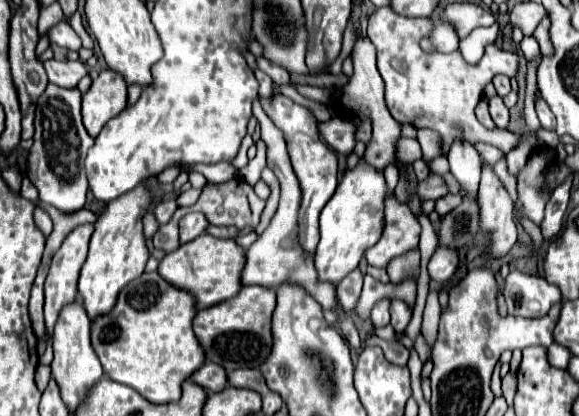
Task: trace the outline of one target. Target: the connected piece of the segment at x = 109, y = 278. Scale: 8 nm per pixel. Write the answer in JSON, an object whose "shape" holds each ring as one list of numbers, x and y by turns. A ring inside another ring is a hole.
{"shape":[[139,183,131,193,125,193,123,197,109,201,107,207,99,213,95,221,93,237,89,241,89,255,85,265,81,267,79,287,77,287,85,303,87,315,91,319,109,313,123,285,127,285,129,281,137,279,143,273,145,263,149,259,149,251,145,245,141,219,147,213,151,201,153,201,151,191,145,187,145,183]]}

